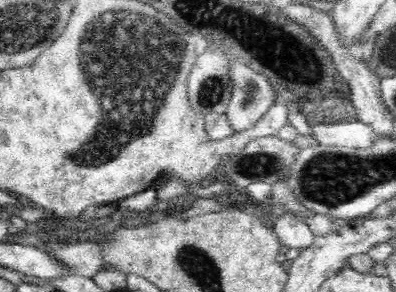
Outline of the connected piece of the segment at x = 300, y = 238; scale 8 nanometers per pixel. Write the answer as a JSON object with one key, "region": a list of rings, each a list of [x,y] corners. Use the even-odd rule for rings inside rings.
{"region":[[[287,211],[285,215],[279,215],[275,222],[274,232],[283,246],[295,251],[296,249],[308,249],[313,245],[315,234],[311,232],[303,217],[297,212]]]}

